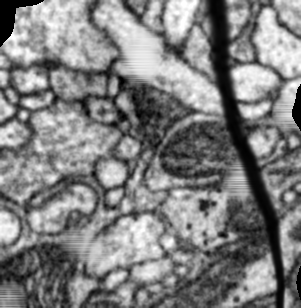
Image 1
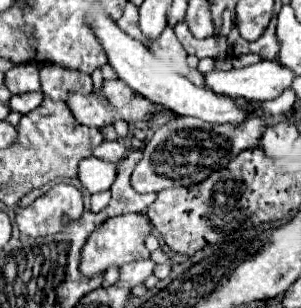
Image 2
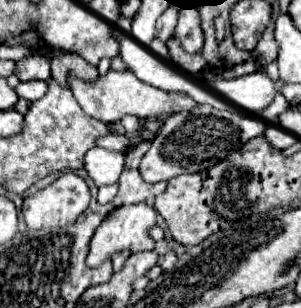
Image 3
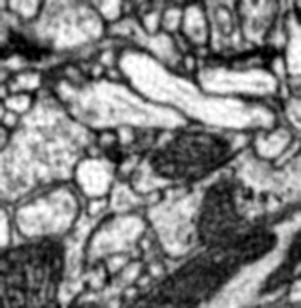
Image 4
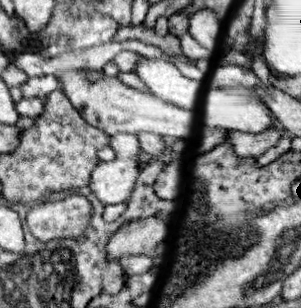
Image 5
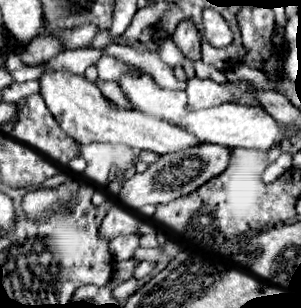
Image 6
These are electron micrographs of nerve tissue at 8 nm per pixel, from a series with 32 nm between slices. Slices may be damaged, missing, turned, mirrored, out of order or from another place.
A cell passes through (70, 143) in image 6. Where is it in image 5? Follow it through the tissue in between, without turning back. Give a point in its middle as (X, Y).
(56, 154)

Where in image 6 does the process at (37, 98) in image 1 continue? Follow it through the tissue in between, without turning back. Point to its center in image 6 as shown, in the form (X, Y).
(4, 112)

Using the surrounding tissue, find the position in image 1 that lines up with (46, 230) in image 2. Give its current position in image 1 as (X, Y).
(56, 229)

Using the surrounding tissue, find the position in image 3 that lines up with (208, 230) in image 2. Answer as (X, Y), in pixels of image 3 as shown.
(217, 219)

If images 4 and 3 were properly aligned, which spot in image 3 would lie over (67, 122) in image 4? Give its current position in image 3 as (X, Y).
(75, 112)

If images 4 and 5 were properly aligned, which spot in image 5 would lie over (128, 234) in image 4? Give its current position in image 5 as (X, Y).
(150, 239)

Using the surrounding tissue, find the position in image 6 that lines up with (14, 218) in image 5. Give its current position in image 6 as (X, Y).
(10, 203)

